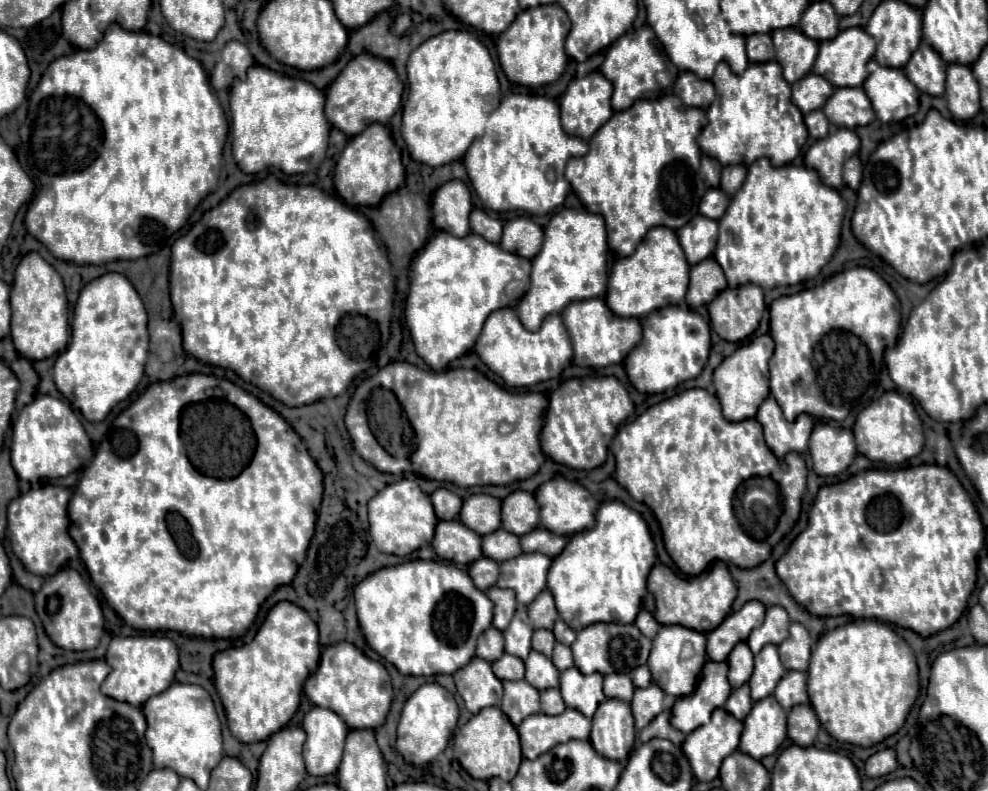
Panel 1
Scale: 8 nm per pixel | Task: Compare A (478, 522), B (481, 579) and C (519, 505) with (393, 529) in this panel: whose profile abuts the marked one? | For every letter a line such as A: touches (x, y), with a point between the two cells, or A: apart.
A: apart
B: apart
C: apart

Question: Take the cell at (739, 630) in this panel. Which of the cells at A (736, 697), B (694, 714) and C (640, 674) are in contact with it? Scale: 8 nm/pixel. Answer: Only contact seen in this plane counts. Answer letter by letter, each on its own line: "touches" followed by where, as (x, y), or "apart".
A: apart
B: touches (716, 661)
C: apart

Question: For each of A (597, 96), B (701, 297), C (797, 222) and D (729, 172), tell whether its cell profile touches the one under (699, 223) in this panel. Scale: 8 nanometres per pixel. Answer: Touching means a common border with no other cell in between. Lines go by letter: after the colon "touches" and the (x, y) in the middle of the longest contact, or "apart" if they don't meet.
A: apart
B: touches (701, 260)
C: touches (717, 237)
D: apart

